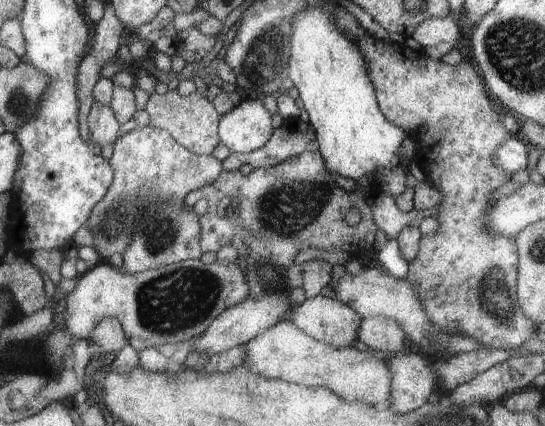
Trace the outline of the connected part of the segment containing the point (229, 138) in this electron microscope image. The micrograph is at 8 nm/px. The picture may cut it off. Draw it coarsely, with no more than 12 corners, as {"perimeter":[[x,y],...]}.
{"perimeter":[[241,100],[217,124],[229,152],[255,152],[271,140],[271,114]]}

